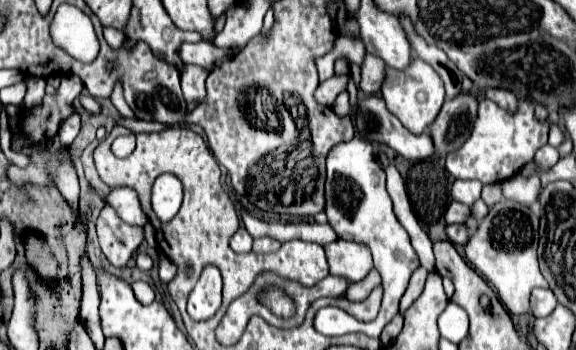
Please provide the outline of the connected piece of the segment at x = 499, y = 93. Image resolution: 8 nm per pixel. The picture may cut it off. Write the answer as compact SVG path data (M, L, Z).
M486 90L486 96L490 98L490 100L494 100L500 108L504 108L504 110L516 110L518 106L518 98L510 92L510 90Z

